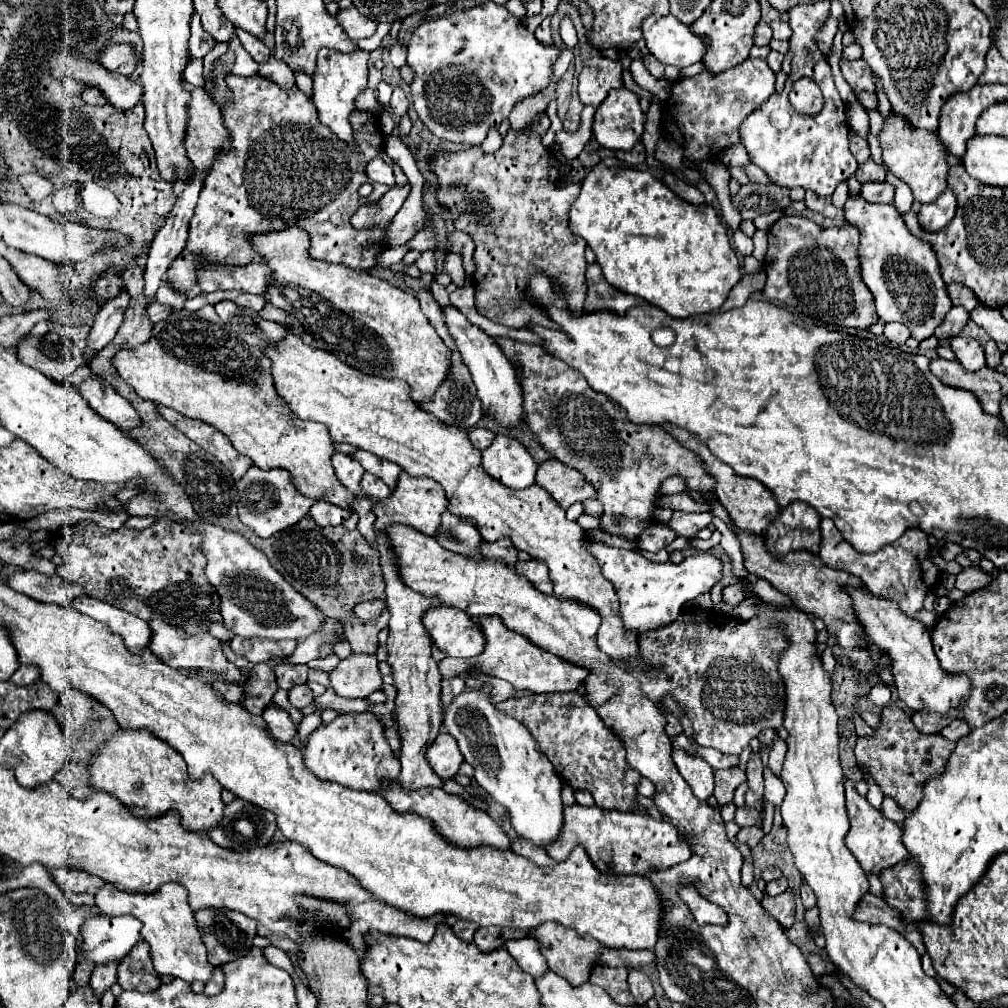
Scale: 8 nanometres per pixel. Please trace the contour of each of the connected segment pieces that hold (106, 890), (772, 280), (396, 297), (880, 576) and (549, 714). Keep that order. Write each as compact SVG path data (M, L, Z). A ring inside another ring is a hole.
M171 882L167 886L159 886L153 894L127 894L111 884L103 884L101 888L103 890L95 894L95 906L99 906L103 914L131 914L141 920L141 936L151 946L151 958L159 974L171 974L185 982L207 982L213 976L213 966L207 962L207 952L201 942L201 934L195 926L193 910L187 902L187 890L183 890L183 886Z
M785 216L779 218L769 228L769 248L763 262L767 272L767 284L763 288L763 296L769 302L781 304L791 310L795 316L817 322L829 330L841 328L869 328L879 320L873 304L873 296L867 290L863 278L859 278L859 230L855 226L841 226L841 228L821 228L815 222L803 216Z
M299 226L265 234L253 234L251 246L255 246L255 252L271 270L271 282L267 286L269 302L285 312L291 312L303 324L305 332L315 338L319 348L335 354L339 360L347 362L347 366L365 374L381 378L399 378L407 382L407 386L411 388L409 394L415 402L427 400L429 394L439 388L439 382L447 378L447 370L451 366L451 352L447 350L447 346L443 346L443 342L439 342L439 336L427 322L427 316L419 310L419 300L413 294L403 292L391 286L389 282L371 276L369 272L353 270L345 264L329 264L311 258L309 234Z
M827 518L821 520L819 558L835 570L843 570L857 576L865 584L865 588L875 596L885 596L889 600L899 602L901 610L907 616L913 616L917 610L923 608L927 592L931 592L939 582L939 568L931 562L927 552L929 552L927 536L923 536L921 530L907 530L903 538L899 538L899 542L883 546L875 554L863 554L857 552L849 542L845 542L845 538L839 534L839 530L835 530L835 524L831 520Z
M553 692L553 694L531 694L531 696L523 696L523 698L509 698L501 704L497 704L497 708L513 718L517 718L519 722L523 722L529 732L535 736L541 752L549 758L549 762L555 766L555 772L559 774L559 778L569 784L573 790L587 790L591 792L591 796L595 798L595 804L599 808L609 808L609 810L619 810L619 812L629 812L635 806L635 794L637 794L637 782L641 776L635 774L635 770L631 770L623 758L623 746L619 746L619 738L615 738L615 734L611 734L611 730L607 730L607 726L603 726L603 722L599 722L599 716L595 714L595 710L591 710L591 706L587 706L587 700L577 694L577 692Z

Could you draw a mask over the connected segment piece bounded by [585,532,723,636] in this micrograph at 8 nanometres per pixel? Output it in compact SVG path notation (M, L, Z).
M585 532L585 548L587 552L597 560L601 574L615 586L619 602L621 602L621 618L625 624L625 630L637 632L637 636L657 630L661 626L671 624L679 612L681 606L689 600L695 600L697 596L711 590L713 584L721 580L721 560L711 554L697 554L687 556L683 562L647 562L643 556L639 556L635 550L621 550L613 548L605 542L597 542L587 536Z

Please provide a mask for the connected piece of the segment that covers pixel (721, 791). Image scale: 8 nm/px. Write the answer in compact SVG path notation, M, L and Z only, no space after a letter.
M747 746L739 756L739 764L727 770L714 772L715 788L713 795L719 804L733 801L735 789L746 780L746 766L752 753L752 748Z

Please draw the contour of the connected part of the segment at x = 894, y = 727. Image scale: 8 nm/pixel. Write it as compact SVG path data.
M889 706L881 712L881 722L871 736L859 736L855 744L855 756L859 766L867 768L867 774L881 786L881 792L893 798L905 812L913 812L923 800L925 782L939 778L945 772L947 760L953 754L955 744L941 734L921 734L915 730L909 712Z

